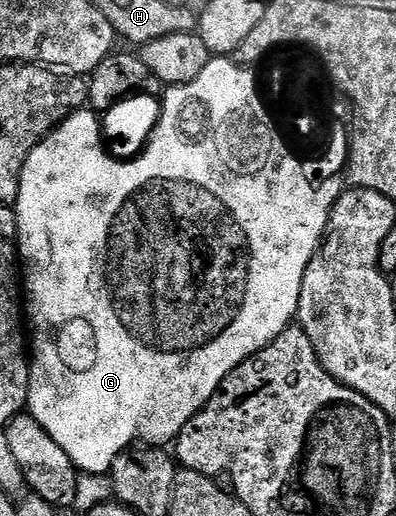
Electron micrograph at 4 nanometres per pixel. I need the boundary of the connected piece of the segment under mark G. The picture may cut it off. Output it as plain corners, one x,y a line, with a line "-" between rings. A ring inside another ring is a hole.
215,56
208,63
208,67
204,67
204,71
200,71
200,75
196,75
196,79
192,79
192,83
171,85
165,92
166,98
162,97
160,101
161,113
158,124
151,134
150,140
147,141
145,149
133,159
119,160
107,152
105,148
102,150
102,145
104,147
103,122
100,120
99,114
83,107
66,121
61,121
34,148
32,155
28,155
28,159
24,163
24,171
20,179
20,195
16,206
18,214
18,256
21,261
20,277
24,282
24,313
28,318
28,333
32,338
28,412
30,416
36,419
36,423
40,423
44,427
44,431
48,431
48,435
52,435
52,439
56,439
56,443
60,443
60,447
64,447
64,451
68,451
68,459
72,459
74,466
82,473
109,474
117,457
131,448
137,442
134,441
137,437
142,440
139,442
150,447
166,447
176,442
180,431
184,431
188,421
205,407
208,399
212,399
212,395
218,390
220,383
224,383
224,379
236,366
244,363
244,359
259,353
264,347
268,347
268,343
275,341
285,329
291,328
292,322
298,316
300,283
304,283
304,271
308,271
308,263
322,243
322,237
326,233
326,224
336,199
344,192
343,183
332,183
328,179
315,180
311,173
302,170
302,165
298,165
298,161
294,161
294,157
290,157
290,153
286,153
286,149
282,149
282,141
278,141
278,137
274,137
274,129
270,129
270,121
266,121
266,113
262,113
262,105
258,105
258,97
254,97
254,81
250,81
250,73
242,73
242,65
236,64
230,57

